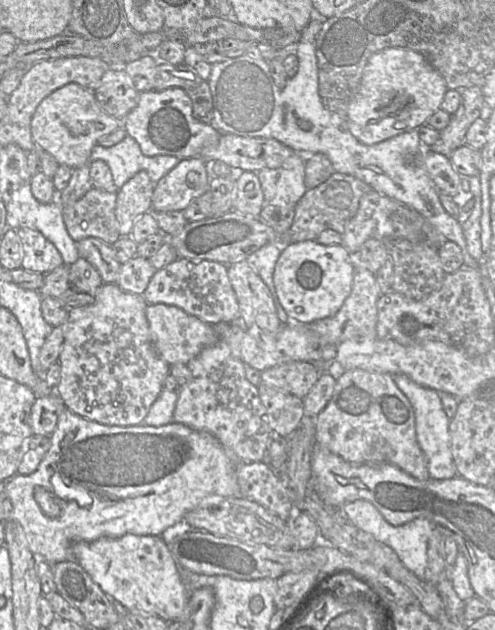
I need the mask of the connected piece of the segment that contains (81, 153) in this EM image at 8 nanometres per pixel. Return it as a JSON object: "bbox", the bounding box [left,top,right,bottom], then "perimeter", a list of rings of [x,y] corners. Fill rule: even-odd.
{"bbox":[30,83,120,169],"perimeter":[[[69,83],[55,90],[40,102],[32,116],[30,129],[35,143],[53,156],[59,165],[75,169],[89,164],[91,150],[97,145],[98,139],[116,131],[120,126],[120,121],[108,115],[100,107],[93,92],[87,91],[77,83]]]}

